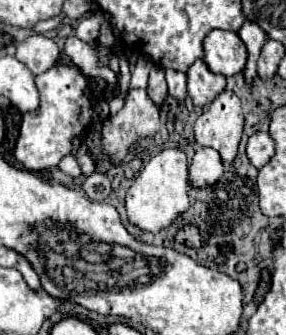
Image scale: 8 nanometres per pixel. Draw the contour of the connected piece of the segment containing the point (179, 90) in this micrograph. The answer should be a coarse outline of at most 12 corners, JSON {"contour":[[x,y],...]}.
{"contour":[[166,71],[168,91],[182,105],[186,97],[186,75]]}

